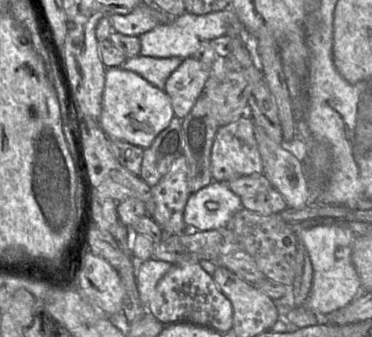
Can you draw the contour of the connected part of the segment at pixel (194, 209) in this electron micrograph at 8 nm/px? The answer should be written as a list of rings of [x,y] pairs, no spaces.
[[[212,181],[190,194],[183,219],[191,230],[226,228],[232,216],[242,207],[242,200],[229,189],[227,182]]]

